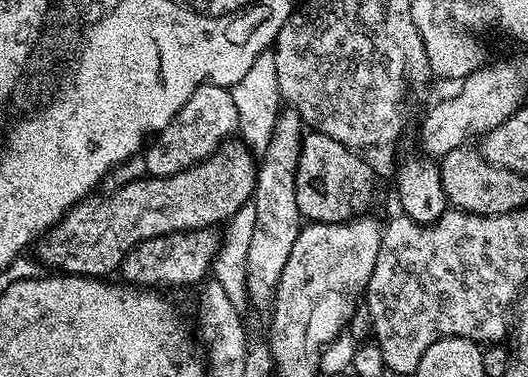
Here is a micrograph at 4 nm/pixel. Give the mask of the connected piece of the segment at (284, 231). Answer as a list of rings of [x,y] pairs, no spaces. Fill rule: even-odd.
[[[291,109],[281,112],[275,121],[266,153],[256,169],[253,195],[256,201],[256,225],[247,259],[248,296],[254,305],[267,304],[271,300],[280,272],[299,237],[302,216],[296,206],[295,175],[303,136],[304,122],[299,113]]]

